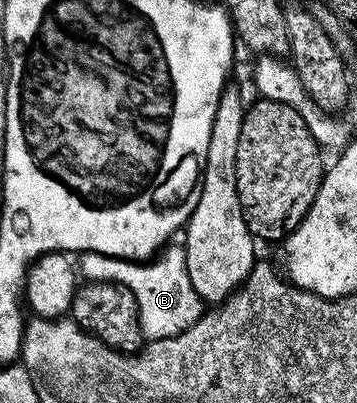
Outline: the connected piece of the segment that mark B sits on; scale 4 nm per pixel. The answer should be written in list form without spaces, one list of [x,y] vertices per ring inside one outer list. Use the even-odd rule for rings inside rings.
[[[172,248],[162,259],[148,267],[140,261],[124,257],[97,254],[83,250],[76,261],[76,267],[83,280],[87,282],[117,282],[132,289],[137,299],[138,316],[142,336],[145,340],[167,339],[186,331],[204,313],[201,300],[194,297],[190,278],[186,273],[186,253],[183,248]]]

